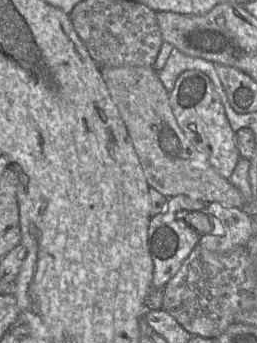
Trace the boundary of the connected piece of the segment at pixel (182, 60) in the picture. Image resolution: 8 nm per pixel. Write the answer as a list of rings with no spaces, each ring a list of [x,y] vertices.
[[[174,47],[165,66],[158,71],[157,74],[165,89],[170,93],[174,88],[178,76],[187,70],[198,70],[206,74],[220,96],[221,103],[225,105],[222,96],[225,96],[226,92],[215,70],[213,62],[203,58],[186,55]]]

